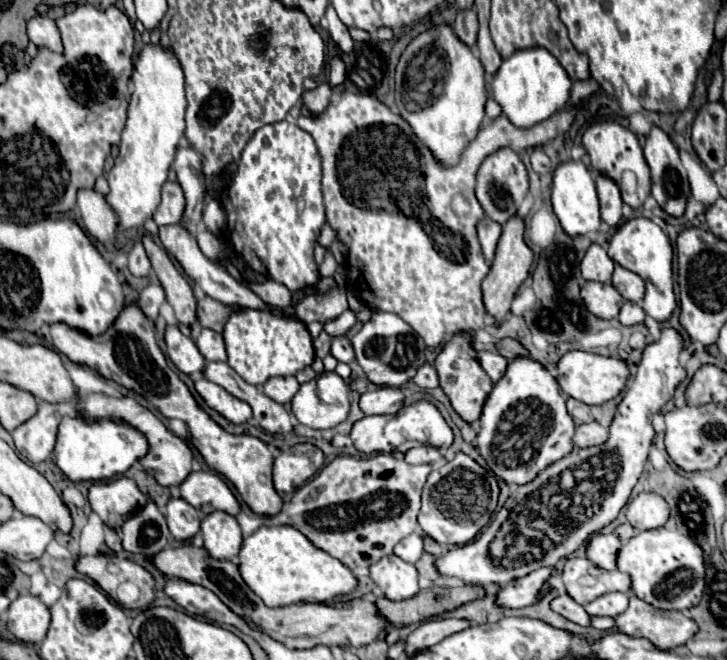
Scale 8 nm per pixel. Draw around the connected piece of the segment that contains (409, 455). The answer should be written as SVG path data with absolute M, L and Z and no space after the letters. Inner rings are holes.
M418 446L404 454L404 460L408 464L432 464L434 466L440 458L442 458L440 448L432 448L432 446Z

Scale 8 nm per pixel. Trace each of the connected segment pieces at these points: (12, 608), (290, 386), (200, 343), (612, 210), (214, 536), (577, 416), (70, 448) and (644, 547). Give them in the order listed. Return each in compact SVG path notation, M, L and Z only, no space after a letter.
M22 594L8 606L6 624L18 640L24 644L36 644L42 642L48 632L50 610L38 596Z
M274 376L262 388L264 388L264 394L270 396L272 400L276 400L278 404L286 404L294 398L300 384L298 384L296 376Z
M202 328L198 338L196 338L196 346L208 362L210 360L220 360L220 362L228 360L228 354L226 354L226 348L224 348L224 338L218 332Z
M604 174L596 176L596 190L600 198L600 214L602 220L610 226L618 224L622 220L622 196L618 184Z
M212 512L202 520L204 548L216 560L234 560L242 548L242 532L234 516Z
M568 398L568 412L576 424L590 422L590 406L586 406L574 398Z
M64 416L58 428L58 442L52 454L54 464L72 482L80 480L108 480L124 474L134 462L148 454L148 440L122 420L88 420L82 416Z
M664 526L638 532L630 542L626 542L618 552L618 570L632 576L632 590L640 600L664 610L686 610L700 604L700 596L706 586L704 550L700 544L686 534Z

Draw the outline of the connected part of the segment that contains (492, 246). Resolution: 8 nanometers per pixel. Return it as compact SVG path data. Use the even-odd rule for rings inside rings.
M484 216L478 222L478 238L480 238L480 246L484 252L484 258L490 262L494 258L496 252L496 244L502 236L502 226L496 224L494 220L488 220L488 216Z

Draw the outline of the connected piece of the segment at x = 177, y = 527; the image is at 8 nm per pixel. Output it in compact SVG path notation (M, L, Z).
M170 498L166 506L166 520L170 534L176 540L188 540L200 530L200 516L184 498Z

